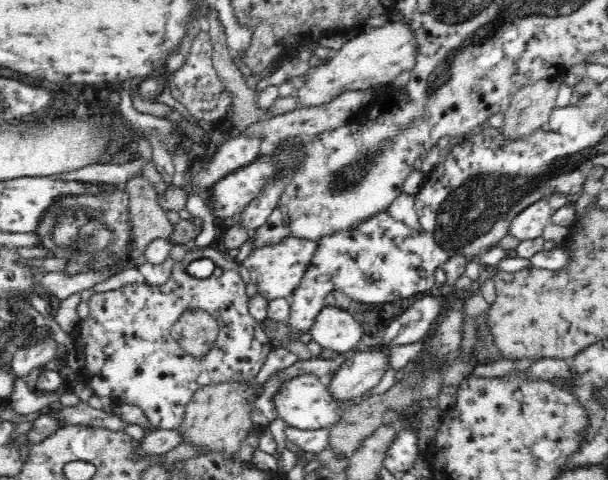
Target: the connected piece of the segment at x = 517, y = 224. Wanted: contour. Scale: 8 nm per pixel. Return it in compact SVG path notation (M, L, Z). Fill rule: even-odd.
M546 199L537 201L535 205L530 205L524 209L509 225L509 234L520 241L536 239L543 235L546 226L551 222L551 217L555 214L554 209L548 205Z

